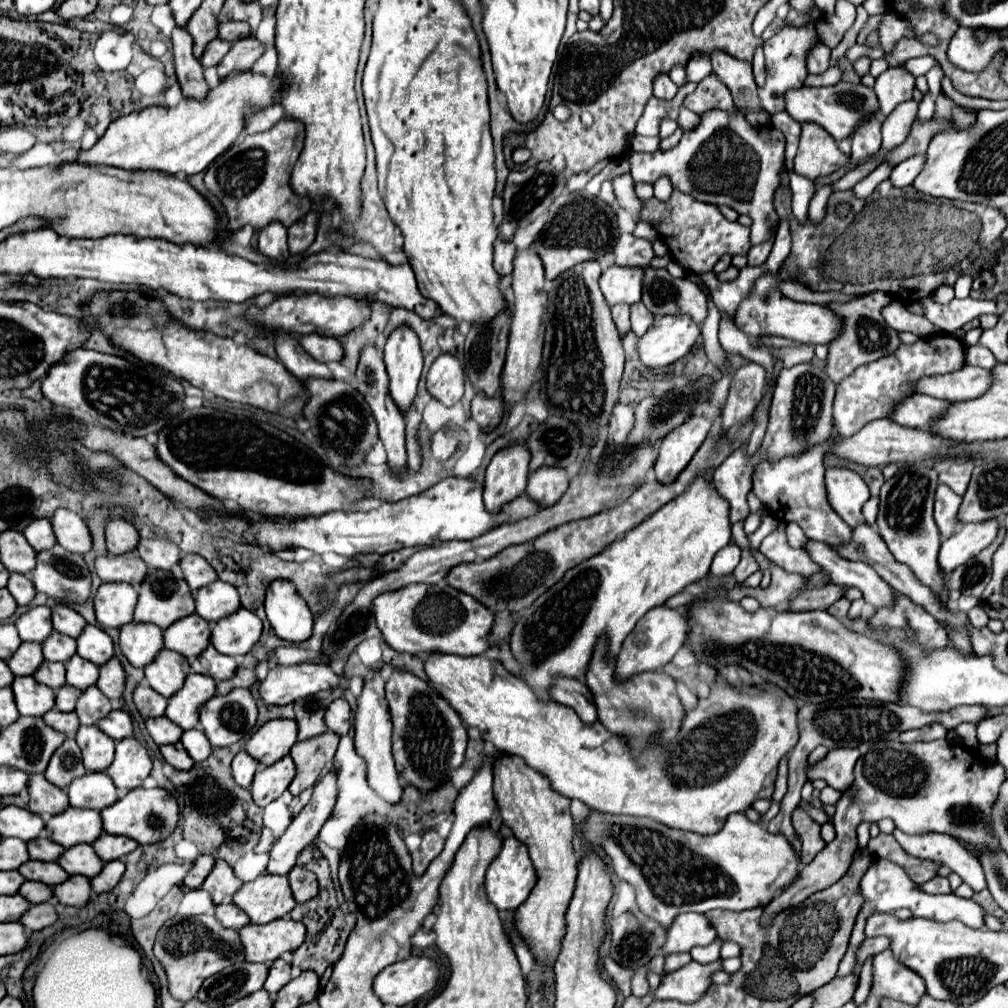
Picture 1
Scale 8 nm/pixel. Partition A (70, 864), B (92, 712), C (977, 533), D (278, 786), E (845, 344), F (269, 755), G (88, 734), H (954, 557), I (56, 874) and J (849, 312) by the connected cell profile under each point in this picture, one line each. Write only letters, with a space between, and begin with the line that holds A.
A
B
C H
D
E J
F
G
I

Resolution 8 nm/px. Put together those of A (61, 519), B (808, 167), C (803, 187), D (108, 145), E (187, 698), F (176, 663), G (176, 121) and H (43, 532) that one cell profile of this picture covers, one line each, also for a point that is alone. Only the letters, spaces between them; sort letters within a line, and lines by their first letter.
A
B
C
D G
E
F
H

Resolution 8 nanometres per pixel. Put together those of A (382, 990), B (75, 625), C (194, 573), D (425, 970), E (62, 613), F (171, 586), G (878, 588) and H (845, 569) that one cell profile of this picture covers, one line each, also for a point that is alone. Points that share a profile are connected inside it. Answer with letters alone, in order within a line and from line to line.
A D
B E
C
F
G H

